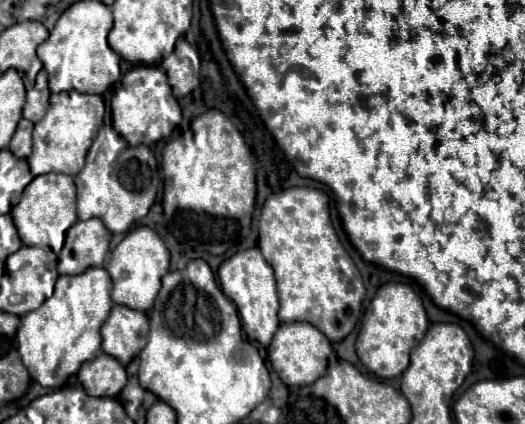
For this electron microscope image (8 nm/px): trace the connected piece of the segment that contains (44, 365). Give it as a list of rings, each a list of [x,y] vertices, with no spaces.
[[[91,267],[73,277],[61,275],[55,283],[55,293],[45,300],[31,313],[17,315],[21,319],[17,347],[31,379],[43,387],[61,387],[79,371],[81,363],[101,353],[99,327],[107,319],[113,305],[111,277],[103,267]]]

